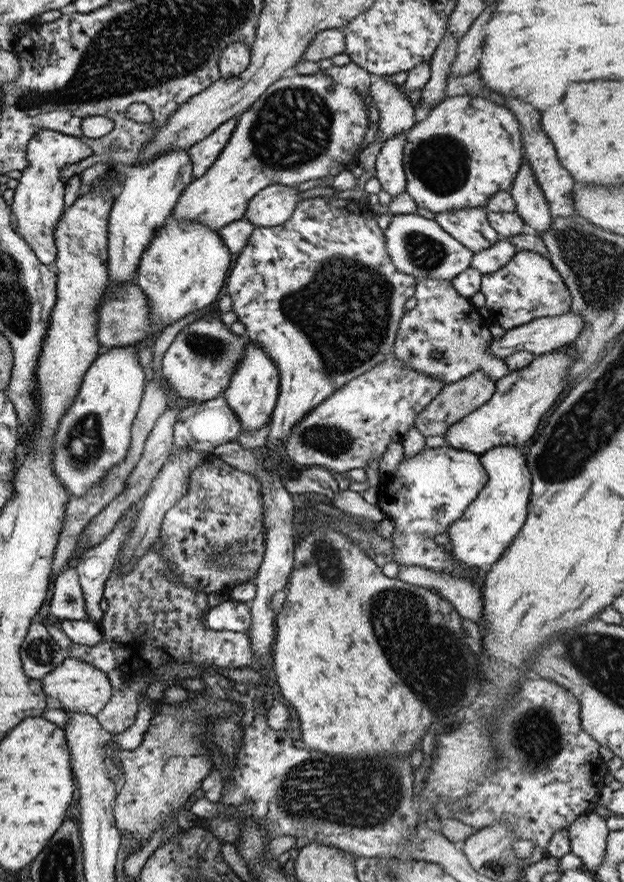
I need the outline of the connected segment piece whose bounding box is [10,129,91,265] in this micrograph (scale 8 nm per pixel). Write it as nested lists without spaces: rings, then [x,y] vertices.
[[[39,129],[28,140],[25,154],[27,163],[13,189],[10,214],[15,217],[15,232],[30,246],[41,264],[53,262],[56,255],[53,231],[65,207],[62,199],[64,183],[60,179],[60,170],[87,157],[91,157],[91,150],[79,139],[51,129]]]

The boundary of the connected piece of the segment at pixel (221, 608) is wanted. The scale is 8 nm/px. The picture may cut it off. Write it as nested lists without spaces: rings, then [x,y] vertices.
[[[231,601],[216,602],[202,616],[205,628],[213,631],[232,631],[247,633],[251,627],[251,615],[248,604]]]

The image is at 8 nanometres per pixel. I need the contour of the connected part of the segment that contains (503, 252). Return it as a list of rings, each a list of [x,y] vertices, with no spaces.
[[[499,238],[491,246],[474,252],[470,265],[482,275],[499,270],[517,251],[509,241]]]

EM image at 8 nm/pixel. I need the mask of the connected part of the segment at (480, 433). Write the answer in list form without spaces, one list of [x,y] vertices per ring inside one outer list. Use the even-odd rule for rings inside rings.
[[[565,348],[534,355],[532,362],[525,368],[503,370],[501,376],[495,380],[495,390],[490,399],[483,406],[454,422],[442,436],[446,441],[443,444],[476,455],[499,445],[523,444],[535,434],[539,417],[553,406],[559,392],[565,388],[571,363],[573,363],[571,352]]]

